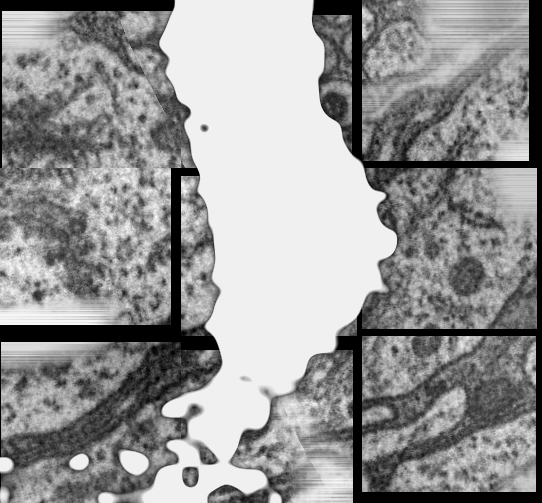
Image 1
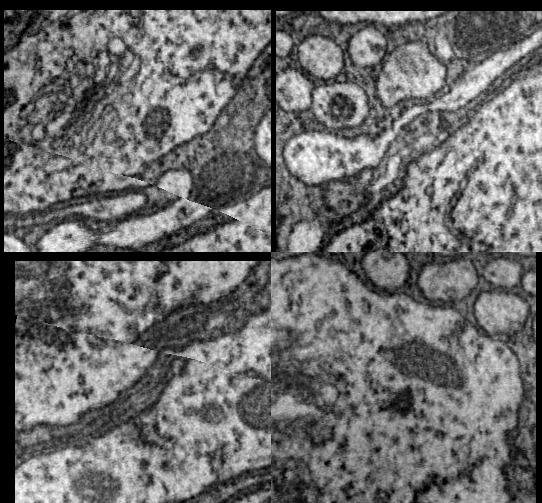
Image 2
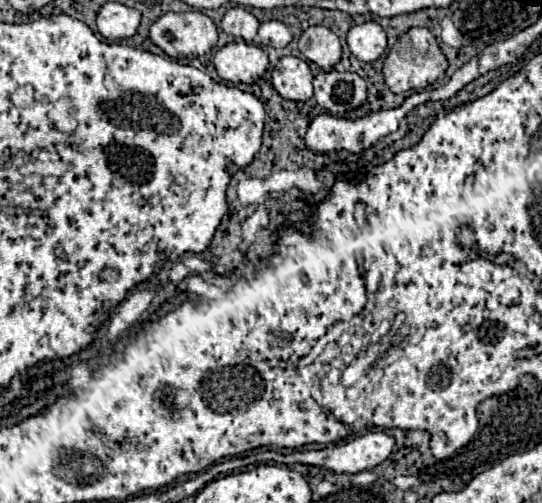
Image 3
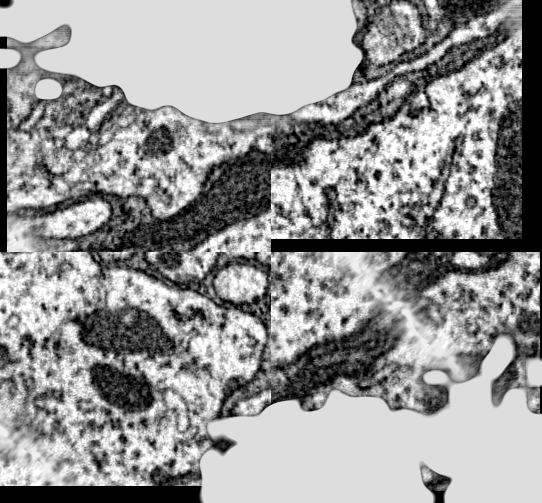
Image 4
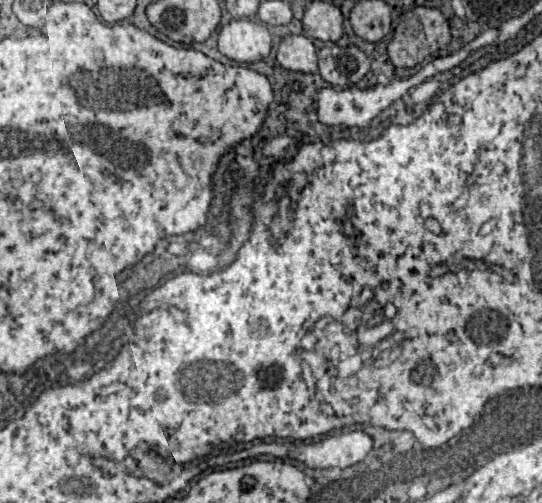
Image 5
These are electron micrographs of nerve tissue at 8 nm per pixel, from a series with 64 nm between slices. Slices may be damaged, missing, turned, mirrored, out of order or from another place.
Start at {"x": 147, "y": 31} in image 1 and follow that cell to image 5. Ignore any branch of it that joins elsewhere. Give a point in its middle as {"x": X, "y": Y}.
{"x": 117, "y": 2}

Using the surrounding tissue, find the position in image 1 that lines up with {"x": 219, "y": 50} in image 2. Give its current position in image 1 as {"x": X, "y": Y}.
{"x": 489, "y": 277}

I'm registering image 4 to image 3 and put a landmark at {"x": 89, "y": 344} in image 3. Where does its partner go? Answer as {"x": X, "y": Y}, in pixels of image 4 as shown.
{"x": 372, "y": 332}

